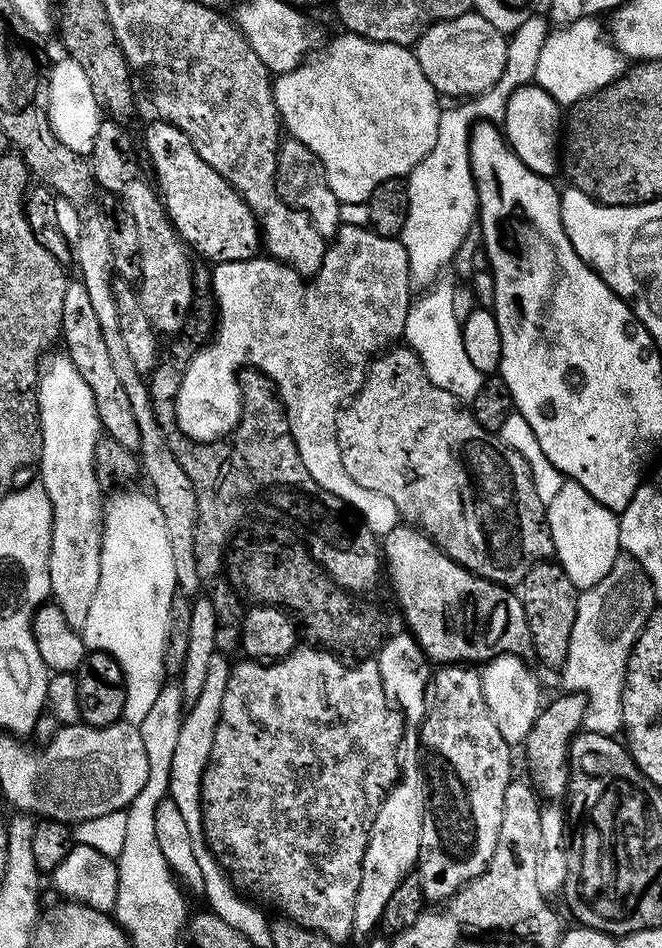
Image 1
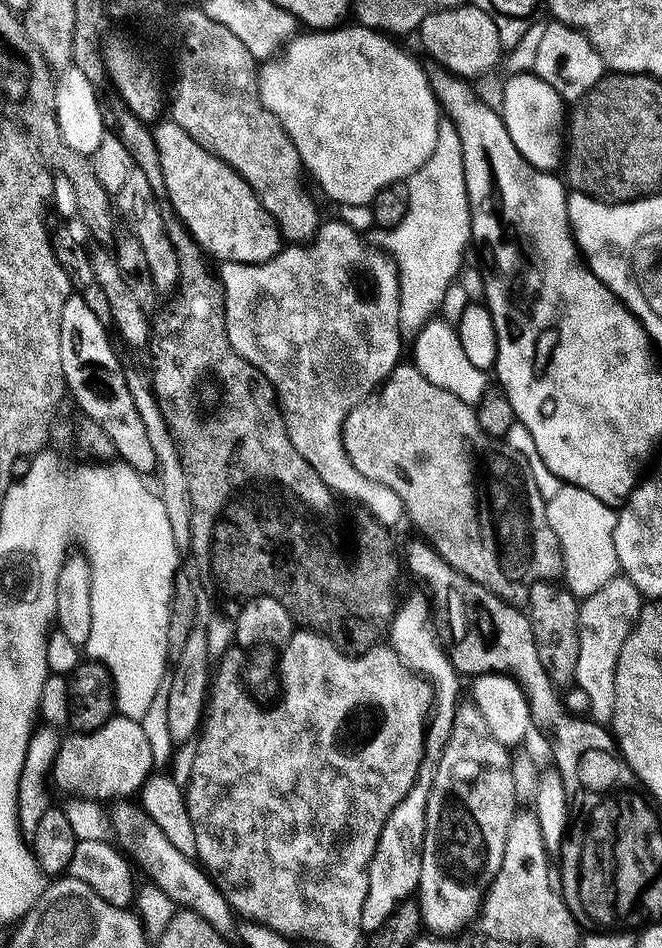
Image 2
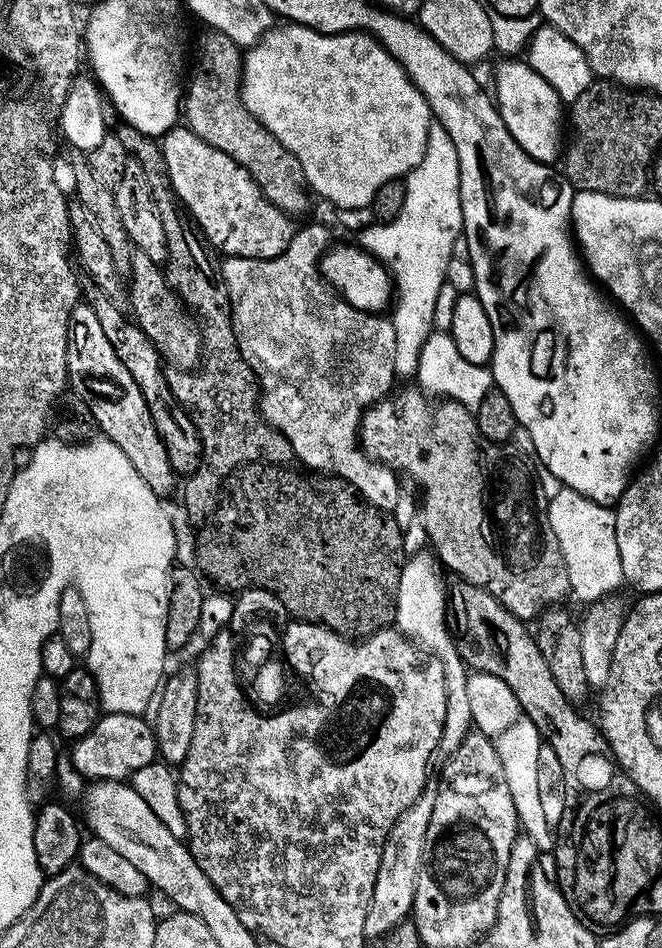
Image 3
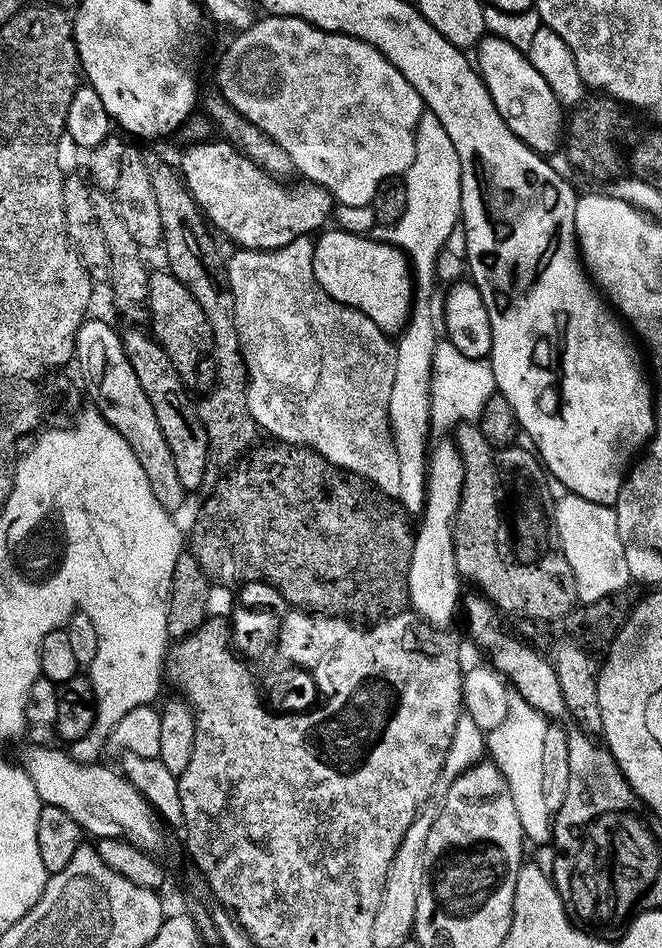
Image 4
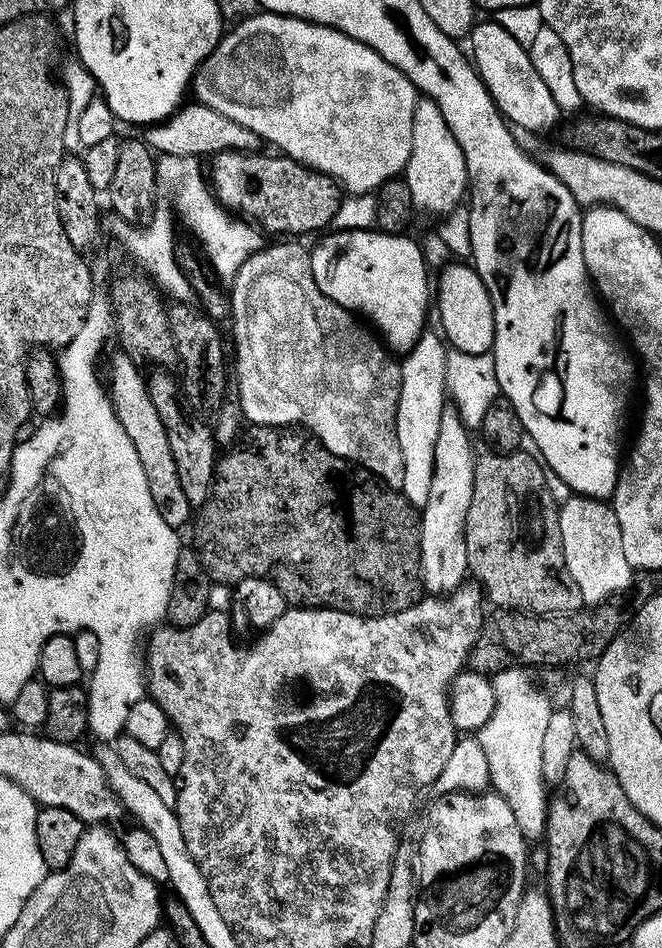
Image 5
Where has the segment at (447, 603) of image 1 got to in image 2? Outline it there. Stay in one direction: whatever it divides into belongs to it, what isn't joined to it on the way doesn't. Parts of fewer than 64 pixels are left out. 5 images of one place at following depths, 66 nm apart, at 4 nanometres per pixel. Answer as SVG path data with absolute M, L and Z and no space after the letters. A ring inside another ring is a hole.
M415 538L405 546L402 560L408 563L407 571L412 571L418 579L424 580L427 595L430 597L431 607L435 612L434 629L439 637L440 643L448 653L448 661L456 668L457 673L464 678L475 678L485 674L504 674L511 676L519 684L520 689L524 691L524 697L528 700L530 710L534 714L559 714L565 711L564 702L557 685L552 683L552 679L546 674L542 662L538 659L538 652L534 652L534 630L530 630L527 611L521 610L515 604L509 604L508 601L495 596L490 590L483 588L478 590L479 583L466 582L466 577L458 570L450 567L439 554L436 553L433 545L425 542L423 539ZM450 588L464 596L468 600L480 598L480 630L464 628L454 622L452 616L452 634L448 632L446 626L446 592L450 596ZM488 624L490 632L488 632ZM460 644L460 648L456 648ZM468 676L468 677L467 677ZM558 692L558 693L556 693Z

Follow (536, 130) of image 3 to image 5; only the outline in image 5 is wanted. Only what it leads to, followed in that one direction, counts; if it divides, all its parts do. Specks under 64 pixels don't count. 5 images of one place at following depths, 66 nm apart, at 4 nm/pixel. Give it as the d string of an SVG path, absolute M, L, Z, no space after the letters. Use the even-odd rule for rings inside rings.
M488 18L485 24L477 23L473 27L470 33L471 40L470 59L487 86L496 108L509 125L517 129L525 128L528 132L544 132L547 128L554 127L556 119L561 118L562 111L551 97L549 87L542 82L542 78L531 65L529 49L519 45L513 35L508 34L492 18Z

